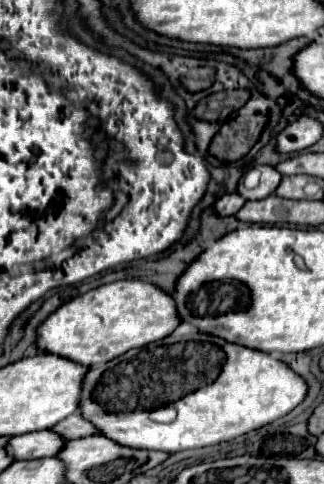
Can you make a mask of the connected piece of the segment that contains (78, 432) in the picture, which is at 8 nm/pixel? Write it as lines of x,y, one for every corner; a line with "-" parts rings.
72,414
70,418
64,418
62,422
58,422
58,426
52,426
50,430
56,432
62,440
74,440
96,434
94,426
90,426
90,422
86,422
80,414

